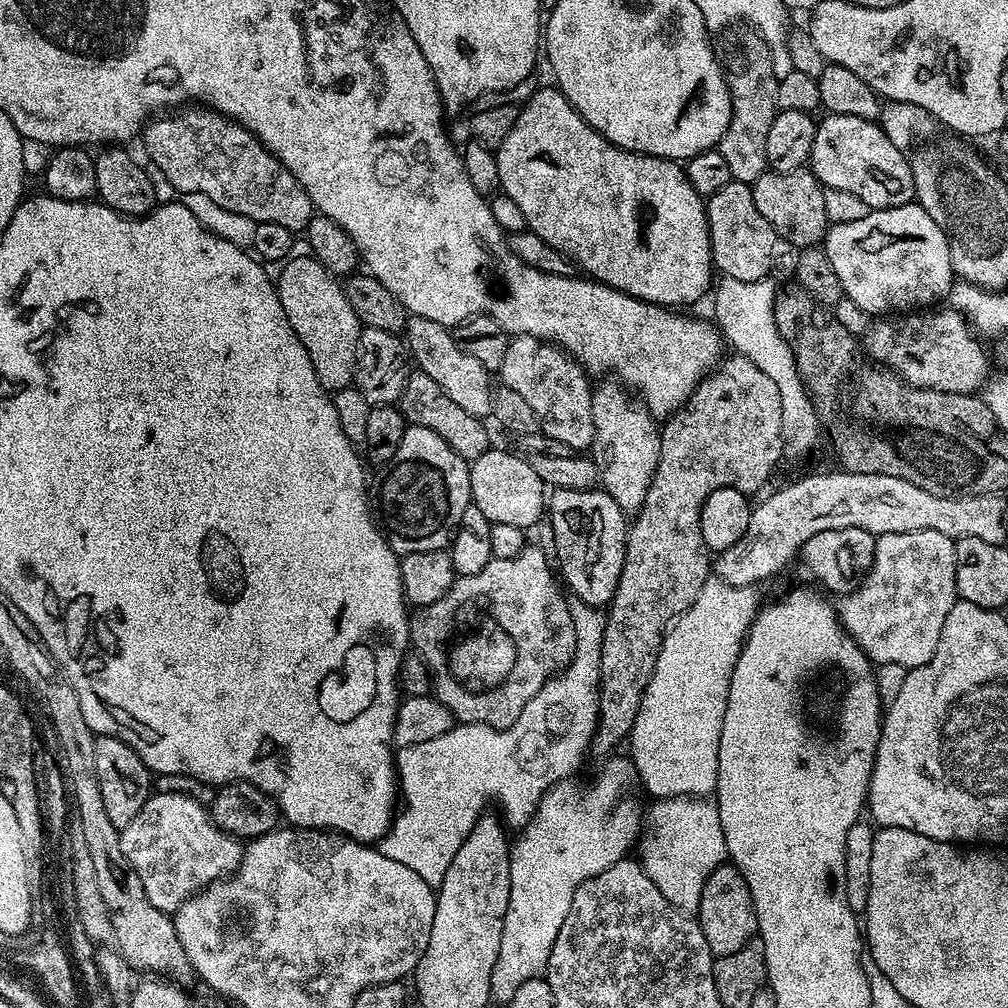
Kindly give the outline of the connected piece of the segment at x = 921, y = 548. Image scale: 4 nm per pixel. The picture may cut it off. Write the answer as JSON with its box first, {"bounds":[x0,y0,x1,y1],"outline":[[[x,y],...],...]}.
{"bounds":[838,529,957,670],"outline":[[[930,529],[886,533],[876,536],[871,570],[851,592],[839,597],[838,615],[840,625],[867,654],[873,665],[897,664],[911,670],[934,658],[934,650],[938,650],[938,638],[942,638],[946,614],[950,614],[950,606],[954,606],[957,599],[956,546],[952,538]]]}

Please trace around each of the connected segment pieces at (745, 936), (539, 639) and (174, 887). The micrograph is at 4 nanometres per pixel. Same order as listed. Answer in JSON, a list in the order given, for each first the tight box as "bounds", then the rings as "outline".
[{"bounds":[698,863,757,958],"outline":[[[732,863],[720,864],[714,874],[706,878],[706,886],[702,886],[698,919],[702,934],[706,934],[706,946],[710,946],[712,955],[716,958],[734,954],[734,950],[742,950],[742,946],[746,946],[746,942],[757,935],[756,911],[748,883]]]},{"bounds":[410,546,576,728],"outline":[[[526,546],[514,558],[493,558],[478,574],[457,576],[442,598],[427,601],[417,612],[415,609],[410,620],[411,647],[431,673],[436,699],[452,711],[459,723],[509,728],[526,702],[572,660],[576,635],[572,610],[563,595],[549,553],[539,546]]]},{"bounds":[120,791,245,914],"outline":[[[153,791],[147,802],[130,818],[126,827],[120,829],[120,845],[122,854],[134,866],[138,878],[142,878],[142,886],[146,890],[146,898],[158,906],[158,910],[175,914],[193,894],[201,892],[216,880],[223,880],[232,875],[244,858],[245,845],[229,832],[223,832],[212,821],[211,811],[205,805],[194,802],[186,794],[177,792]]]}]

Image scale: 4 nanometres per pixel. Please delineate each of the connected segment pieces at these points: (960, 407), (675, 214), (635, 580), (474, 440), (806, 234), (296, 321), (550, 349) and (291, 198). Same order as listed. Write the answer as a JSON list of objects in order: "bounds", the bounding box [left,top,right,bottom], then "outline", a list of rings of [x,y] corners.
[{"bounds":[774,286,984,494],"outline":[[[799,286],[779,293],[774,318],[781,338],[789,344],[819,422],[840,459],[841,469],[858,474],[893,475],[936,494],[936,428],[980,420],[984,401],[979,395],[950,394],[915,388],[891,368],[871,366],[856,372],[856,393],[848,401],[848,371],[852,356],[861,355],[857,337],[835,319],[816,320],[818,305]]]},{"bounds":[495,86,714,306],"outline":[[[555,86],[537,87],[533,96],[523,101],[518,122],[514,122],[514,130],[506,134],[506,142],[502,142],[500,148],[495,149],[496,161],[498,162],[498,178],[500,188],[526,214],[528,223],[527,231],[538,234],[542,242],[549,246],[554,246],[563,256],[568,257],[581,273],[587,274],[591,279],[617,288],[619,292],[625,292],[627,296],[633,296],[636,300],[644,300],[647,304],[659,304],[661,306],[680,306],[676,304],[692,304],[695,300],[700,300],[709,295],[714,284],[714,265],[712,262],[712,247],[710,246],[710,234],[708,233],[708,209],[705,197],[690,186],[686,178],[683,167],[675,160],[666,160],[662,156],[644,156],[641,152],[627,152],[624,148],[619,148],[612,144],[598,130],[594,130],[584,119],[570,101],[560,93]]]},{"bounds":[591,354,785,758],"outline":[[[732,354],[721,359],[720,363],[700,381],[700,385],[692,391],[692,397],[685,402],[684,406],[672,413],[663,421],[660,428],[660,453],[658,454],[658,466],[654,470],[654,478],[646,490],[646,502],[641,506],[639,512],[635,513],[628,529],[628,541],[624,543],[624,569],[618,578],[616,592],[612,595],[611,604],[606,608],[606,619],[604,621],[604,637],[602,638],[602,650],[600,651],[600,717],[596,723],[596,735],[592,738],[591,751],[597,752],[600,758],[607,757],[620,744],[620,740],[629,739],[634,722],[638,718],[640,703],[644,697],[646,686],[650,682],[650,674],[654,674],[654,662],[658,662],[658,650],[662,650],[664,636],[671,628],[673,622],[681,616],[690,606],[694,606],[694,598],[698,598],[698,590],[702,590],[704,583],[710,578],[710,553],[706,542],[702,538],[702,522],[700,521],[700,508],[719,488],[733,488],[745,494],[753,494],[768,480],[772,467],[780,460],[780,455],[785,455],[784,442],[782,438],[782,415],[781,399],[778,398],[777,387],[773,379],[760,370],[752,361],[745,356]]]},{"bounds":[398,370,490,462],"outline":[[[419,370],[409,371],[398,407],[409,425],[417,424],[434,430],[434,434],[438,434],[438,438],[442,438],[442,442],[446,442],[446,446],[450,446],[450,450],[454,450],[454,454],[464,460],[471,462],[488,452],[490,441],[488,428],[484,425],[487,423],[479,416],[466,414],[462,406],[450,402],[450,398],[446,398],[446,390],[442,390],[442,386],[438,386],[438,382],[430,378],[430,374]]]},{"bounds":[750,167,830,250],"outline":[[[807,167],[785,172],[763,172],[750,187],[754,194],[754,206],[758,206],[758,214],[770,222],[783,243],[785,240],[793,244],[793,249],[799,250],[811,248],[823,241],[830,227],[826,214],[825,187]]]},{"bounds":[275,255,362,394],"outline":[[[293,255],[283,265],[280,280],[275,281],[276,293],[280,296],[282,310],[294,326],[294,334],[306,346],[314,374],[325,392],[334,394],[349,387],[356,379],[356,356],[360,353],[360,334],[362,325],[354,314],[354,306],[344,293],[343,283],[332,273],[327,272],[311,255]]]},{"bounds":[498,336,596,450],"outline":[[[512,336],[506,346],[506,358],[502,358],[498,376],[499,379],[504,379],[501,380],[503,387],[518,390],[518,394],[522,394],[522,398],[526,398],[526,403],[534,409],[534,414],[538,414],[541,433],[566,442],[566,445],[573,450],[591,449],[592,439],[596,433],[592,413],[593,385],[588,384],[590,376],[585,372],[583,364],[573,360],[564,349],[533,336]]]},{"bounds":[142,106,312,234],"outline":[[[188,106],[175,114],[164,114],[149,120],[142,129],[143,140],[147,159],[158,166],[162,174],[166,174],[166,182],[170,182],[177,193],[206,194],[206,198],[210,198],[210,202],[218,202],[222,210],[234,210],[234,214],[242,214],[255,220],[257,224],[274,222],[278,226],[286,226],[286,230],[293,234],[303,233],[312,220],[312,199],[310,194],[306,194],[298,178],[294,178],[294,174],[286,170],[282,161],[251,130],[243,128],[229,116],[214,112],[207,106]]]}]

